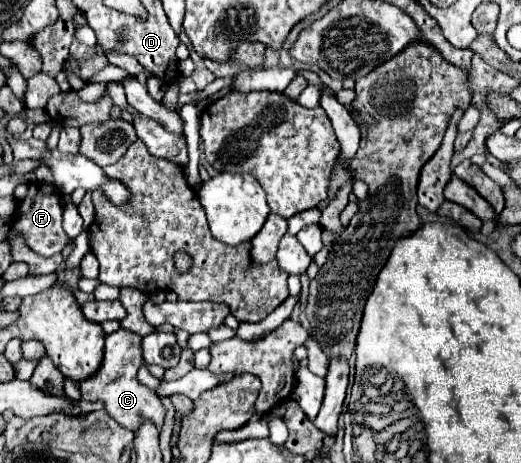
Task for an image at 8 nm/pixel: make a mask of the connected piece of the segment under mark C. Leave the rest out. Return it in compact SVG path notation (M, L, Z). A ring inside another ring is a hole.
M118 329L106 335L104 357L98 371L84 381L76 381L76 387L80 389L80 395L84 401L102 401L104 411L112 419L116 419L122 427L128 427L130 431L136 431L136 423L140 423L140 419L152 419L158 427L162 427L162 421L164 421L162 401L136 379L136 371L144 363L142 351L140 351L140 339L142 339L140 335L130 333L126 329Z

